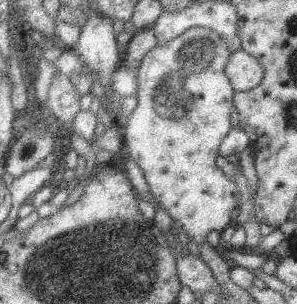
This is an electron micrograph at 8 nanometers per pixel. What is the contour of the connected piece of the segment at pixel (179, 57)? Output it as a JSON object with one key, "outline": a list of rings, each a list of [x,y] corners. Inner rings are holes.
{"outline":[[[192,27],[162,46],[155,45],[140,60],[137,68],[140,82],[136,92],[138,103],[123,123],[124,145],[128,148],[128,155],[142,170],[150,194],[168,212],[173,220],[172,226],[183,240],[194,240],[198,246],[205,242],[211,230],[221,231],[231,223],[229,213],[237,206],[235,181],[228,180],[217,168],[217,148],[231,128],[230,113],[235,92],[225,76],[229,54],[220,36],[202,27]]]}

